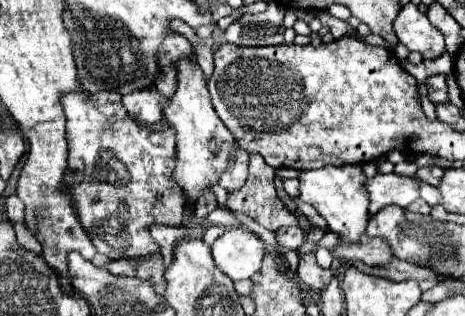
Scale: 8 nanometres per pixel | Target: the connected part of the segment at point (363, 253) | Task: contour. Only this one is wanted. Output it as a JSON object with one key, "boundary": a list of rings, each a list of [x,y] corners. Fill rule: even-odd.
{"boundary":[[[363,235],[361,243],[341,243],[339,247],[333,249],[333,255],[337,259],[359,259],[367,263],[369,267],[387,267],[393,261],[393,251],[389,243],[381,237],[367,237]]]}

